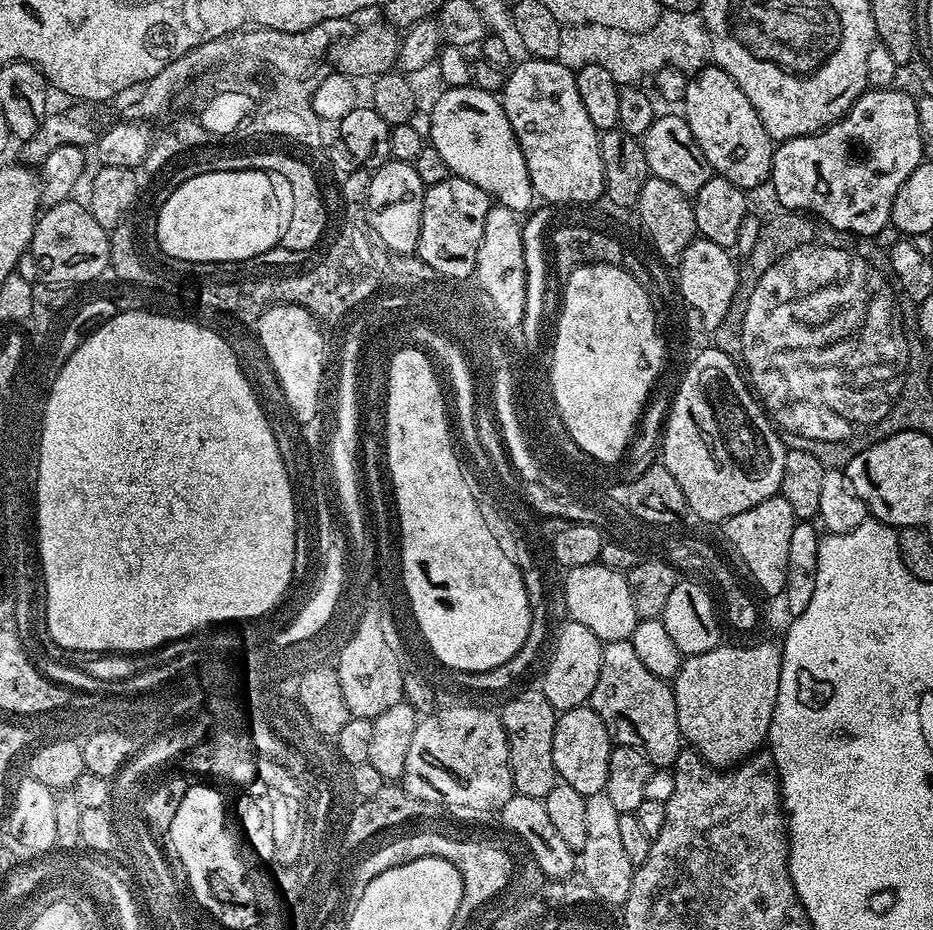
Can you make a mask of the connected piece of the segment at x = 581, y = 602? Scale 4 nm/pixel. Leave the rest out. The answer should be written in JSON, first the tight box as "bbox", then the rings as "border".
{"bbox":[564,562,638,642],"border":[[[595,562],[593,564],[567,569],[564,575],[564,604],[568,607],[567,615],[577,620],[590,634],[597,636],[601,642],[610,640],[627,640],[636,629],[638,617],[634,610],[634,598],[630,598],[630,586],[627,575],[623,571],[610,568],[607,564]]]}

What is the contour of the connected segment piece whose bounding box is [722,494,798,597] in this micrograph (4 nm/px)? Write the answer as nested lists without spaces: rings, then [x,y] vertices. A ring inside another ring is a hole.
[[[777,494],[750,510],[742,510],[742,514],[734,514],[734,518],[725,520],[722,525],[725,538],[748,567],[753,582],[768,596],[779,597],[786,586],[786,557],[790,554],[790,534],[797,522],[790,502]]]

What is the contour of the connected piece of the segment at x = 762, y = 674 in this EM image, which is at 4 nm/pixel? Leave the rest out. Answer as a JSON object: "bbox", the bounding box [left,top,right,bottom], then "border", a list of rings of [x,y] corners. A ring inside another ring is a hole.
{"bbox":[672,643,782,770],"border":[[[779,643],[752,644],[749,648],[735,648],[732,644],[726,644],[706,650],[697,656],[687,657],[676,671],[672,684],[681,737],[687,743],[688,740],[692,743],[689,745],[699,752],[706,763],[721,770],[744,763],[749,756],[761,751],[762,745],[767,741],[774,706],[778,702],[782,651]]]}

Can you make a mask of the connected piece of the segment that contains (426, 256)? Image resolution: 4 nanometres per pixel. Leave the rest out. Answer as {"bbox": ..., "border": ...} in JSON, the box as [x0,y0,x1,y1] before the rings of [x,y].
{"bbox":[415,175,490,281],"border":[[[449,175],[447,180],[424,189],[422,206],[422,230],[418,234],[415,255],[437,277],[449,276],[449,281],[464,280],[476,270],[478,246],[482,242],[482,226],[486,226],[486,214],[490,197],[474,182],[460,176]]]}

